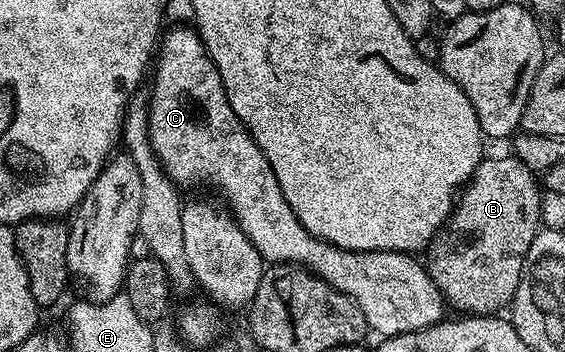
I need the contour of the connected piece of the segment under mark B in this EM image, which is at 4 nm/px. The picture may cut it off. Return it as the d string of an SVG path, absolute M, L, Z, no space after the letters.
M483 157L470 181L457 195L450 216L424 251L424 265L438 291L451 307L470 316L490 316L502 305L513 303L514 293L522 279L522 265L528 248L540 229L538 213L542 190L535 171L518 158Z

